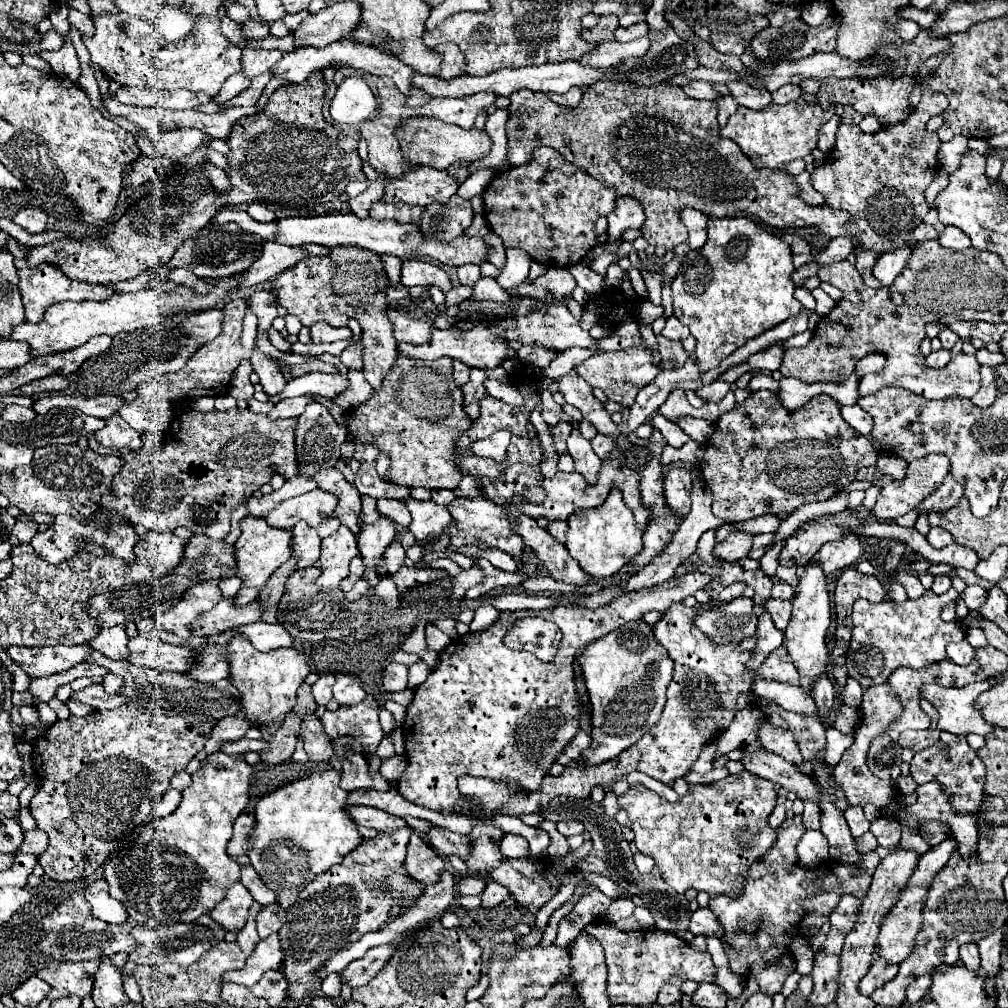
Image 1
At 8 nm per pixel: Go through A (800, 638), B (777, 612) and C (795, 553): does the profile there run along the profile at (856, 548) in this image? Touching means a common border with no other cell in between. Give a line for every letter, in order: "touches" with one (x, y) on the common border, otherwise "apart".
A: touches (821, 566)
B: apart
C: touches (831, 540)

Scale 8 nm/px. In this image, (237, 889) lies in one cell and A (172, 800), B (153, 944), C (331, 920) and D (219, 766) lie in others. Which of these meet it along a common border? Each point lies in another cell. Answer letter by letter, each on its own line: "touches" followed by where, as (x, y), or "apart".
A: apart
B: touches (217, 921)
C: apart
D: touches (224, 894)

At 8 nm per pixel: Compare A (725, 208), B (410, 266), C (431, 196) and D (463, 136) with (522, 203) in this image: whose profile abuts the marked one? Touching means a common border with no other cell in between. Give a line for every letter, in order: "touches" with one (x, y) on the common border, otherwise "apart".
A: touches (572, 164)
B: apart
C: apart
D: apart

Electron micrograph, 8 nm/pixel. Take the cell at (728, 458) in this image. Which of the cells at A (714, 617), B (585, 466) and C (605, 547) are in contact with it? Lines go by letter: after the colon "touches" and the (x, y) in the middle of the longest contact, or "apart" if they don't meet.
A: apart
B: apart
C: apart

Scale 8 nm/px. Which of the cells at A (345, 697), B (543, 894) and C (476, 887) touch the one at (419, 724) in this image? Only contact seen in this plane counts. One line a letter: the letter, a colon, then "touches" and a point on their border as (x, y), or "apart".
A: apart
B: touches (496, 867)
C: touches (479, 875)

